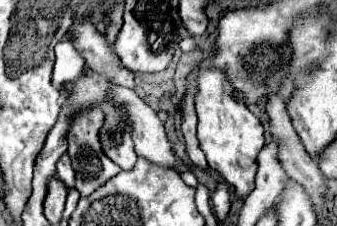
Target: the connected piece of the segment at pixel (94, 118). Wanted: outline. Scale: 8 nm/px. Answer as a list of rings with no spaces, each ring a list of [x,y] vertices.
[[[99,106],[79,114],[75,120],[73,120],[73,126],[69,130],[69,148],[67,148],[67,154],[71,156],[71,164],[73,164],[73,170],[75,170],[75,188],[79,190],[81,198],[89,196],[93,190],[97,190],[99,186],[103,186],[103,182],[107,182],[109,178],[113,178],[115,174],[121,172],[121,168],[111,162],[103,150],[101,150],[101,144],[99,144],[99,128],[103,124],[103,114],[99,110]]]

